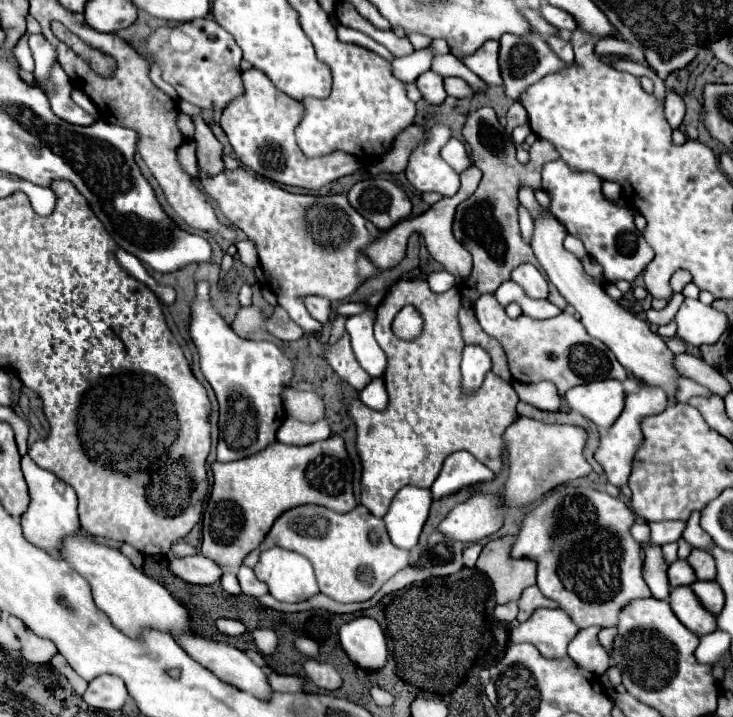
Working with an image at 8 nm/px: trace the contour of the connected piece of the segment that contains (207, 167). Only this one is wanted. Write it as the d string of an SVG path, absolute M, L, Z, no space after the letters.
M192 115L192 121L194 121L194 127L196 127L194 143L196 143L198 167L206 175L218 175L224 169L224 163L222 163L222 145L212 135L210 127L202 121L200 115Z

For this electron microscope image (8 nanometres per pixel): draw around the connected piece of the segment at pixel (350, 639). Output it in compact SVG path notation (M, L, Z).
M358 617L340 627L340 645L348 657L362 669L376 671L384 667L388 647L376 619Z

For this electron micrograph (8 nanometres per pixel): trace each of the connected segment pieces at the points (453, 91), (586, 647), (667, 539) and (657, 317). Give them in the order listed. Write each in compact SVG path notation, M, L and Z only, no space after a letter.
M444 77L444 89L450 97L472 97L470 87L458 77Z
M600 627L580 629L578 635L568 645L568 655L586 671L594 675L602 675L610 667L610 659L606 649L598 643Z
M660 521L660 523L648 523L650 527L650 539L646 543L640 543L642 549L640 549L640 555L646 551L646 547L650 545L666 545L666 543L674 543L680 539L686 523L680 523L680 521Z
M674 293L672 301L670 301L664 309L660 309L660 311L648 309L648 311L646 311L646 319L648 319L650 323L654 323L654 325L666 325L666 323L670 323L670 321L674 319L674 315L676 315L678 307L682 305L682 301L684 301L682 293Z

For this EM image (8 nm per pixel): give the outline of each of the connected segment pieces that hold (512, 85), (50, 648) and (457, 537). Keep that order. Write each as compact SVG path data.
M532 33L532 35L524 35L524 37L516 37L516 35L502 35L500 37L500 51L498 51L498 61L500 61L500 73L504 79L504 91L506 97L512 101L518 101L520 95L538 79L542 79L544 75L564 69L568 67L566 63L560 63L556 59L556 55L552 55L552 51L548 51L546 41L542 39L542 35Z
M10 615L6 621L22 645L20 653L22 653L24 661L44 665L44 663L48 663L48 659L52 659L52 655L58 653L54 643L50 643L48 639L42 639L42 637L34 635L32 631L28 631L28 627L24 627L24 623L20 623L20 619Z
M474 495L466 503L456 505L438 531L448 539L462 543L478 543L502 527L504 513L500 501L492 495Z

